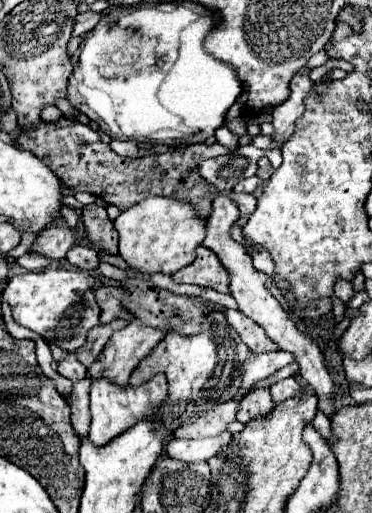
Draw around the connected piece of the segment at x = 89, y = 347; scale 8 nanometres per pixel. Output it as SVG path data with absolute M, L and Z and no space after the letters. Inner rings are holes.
M113 320L111 324L97 324L95 328L91 328L89 334L87 334L85 345L77 350L79 362L83 362L85 366L91 366L97 360L97 356L100 356L103 348L109 341L109 336L117 328L125 328L125 324L129 324L129 322L127 320ZM83 352L85 352L87 358L83 358Z

